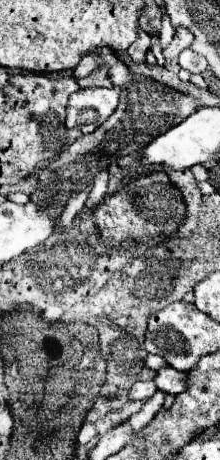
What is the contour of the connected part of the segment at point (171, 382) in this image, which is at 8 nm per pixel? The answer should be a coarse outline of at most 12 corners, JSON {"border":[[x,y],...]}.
{"border":[[164,367],[154,383],[160,391],[178,395],[186,389],[188,375]]}

